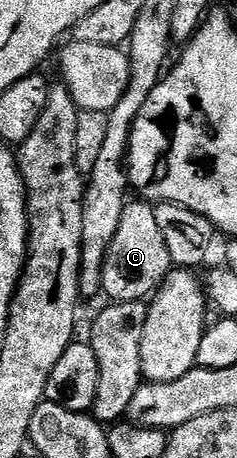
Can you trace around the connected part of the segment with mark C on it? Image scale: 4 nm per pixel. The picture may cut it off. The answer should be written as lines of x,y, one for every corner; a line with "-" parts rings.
144,200
126,201
119,228
109,242
101,273
101,289
110,303
140,302
156,291
171,269
172,262
159,224
155,224
153,206

